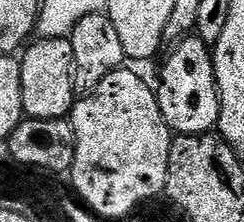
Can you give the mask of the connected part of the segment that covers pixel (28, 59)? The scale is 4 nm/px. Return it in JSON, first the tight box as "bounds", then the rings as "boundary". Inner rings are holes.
{"bounds":[21,37,77,120],"boundary":[[[70,37],[39,38],[32,41],[21,54],[21,104],[24,115],[37,120],[67,118],[77,101],[73,88],[74,67]]]}

